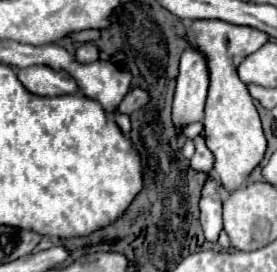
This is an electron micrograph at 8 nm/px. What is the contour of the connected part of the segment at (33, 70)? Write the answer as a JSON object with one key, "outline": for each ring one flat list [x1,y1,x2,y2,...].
{"outline":[[31,65,25,69,17,71,19,81,23,87,33,93,33,95,69,95,77,93,75,79,69,73,63,71,53,71,51,67,41,67,41,65]]}

